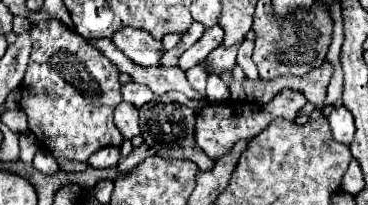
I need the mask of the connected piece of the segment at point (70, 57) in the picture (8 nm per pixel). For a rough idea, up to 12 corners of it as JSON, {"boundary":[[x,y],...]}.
{"boundary":[[32,25],[20,109],[56,159],[122,145],[118,69]]}

